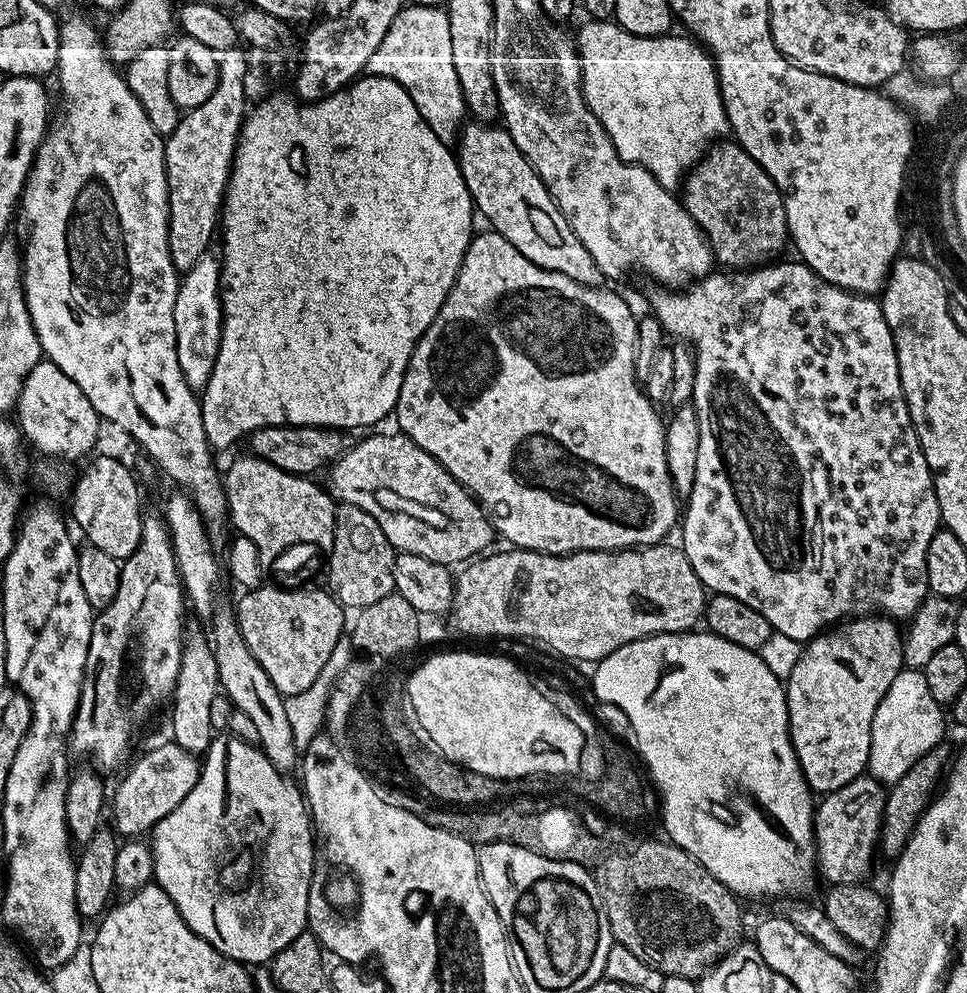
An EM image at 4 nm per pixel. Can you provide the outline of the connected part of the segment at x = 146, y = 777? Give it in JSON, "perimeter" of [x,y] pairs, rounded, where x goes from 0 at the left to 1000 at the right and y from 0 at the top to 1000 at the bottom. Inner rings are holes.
{"perimeter":[[[181,747],[173,748],[155,754],[129,779],[128,787],[120,794],[120,803],[117,806],[115,803],[114,822],[116,818],[120,825],[119,837],[125,843],[145,844],[156,839],[163,827],[172,824],[172,820],[176,820],[176,816],[180,816],[180,812],[184,812],[184,808],[188,808],[205,788],[209,769],[204,758],[188,755],[188,751]]]}

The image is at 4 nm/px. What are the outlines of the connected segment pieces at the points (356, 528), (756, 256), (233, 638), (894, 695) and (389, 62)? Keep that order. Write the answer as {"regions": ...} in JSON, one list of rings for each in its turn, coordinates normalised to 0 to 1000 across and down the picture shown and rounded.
{"regions":[[[[365,508],[347,511],[346,542],[339,554],[338,591],[353,611],[371,614],[386,609],[408,595],[407,570],[411,555],[395,536],[395,532],[378,514]]],[[[740,143],[732,152],[724,158],[724,161],[716,168],[711,176],[705,182],[705,204],[707,210],[718,220],[718,224],[732,241],[736,250],[737,259],[750,266],[753,272],[774,272],[783,264],[794,264],[810,252],[811,246],[816,245],[815,225],[813,224],[813,211],[811,210],[811,197],[805,191],[805,187],[776,159],[771,150],[760,143]]],[[[224,611],[217,621],[217,644],[219,654],[225,667],[225,679],[231,700],[240,706],[241,714],[256,720],[267,734],[267,751],[283,767],[285,774],[292,778],[301,778],[301,773],[308,769],[308,758],[304,751],[303,736],[300,735],[300,723],[296,721],[295,702],[279,687],[279,679],[267,671],[267,663],[259,659],[259,651],[254,651],[254,642],[250,642],[250,634],[244,628],[244,617],[239,611]]],[[[936,672],[920,687],[920,695],[916,695],[916,703],[908,707],[908,715],[904,715],[904,727],[900,735],[900,763],[896,774],[897,780],[904,782],[915,792],[921,792],[953,763],[962,754],[969,752],[976,741],[977,714],[966,707],[966,699],[962,699],[962,691],[958,691],[958,683],[950,673]]],[[[428,2],[415,8],[387,54],[383,54],[378,73],[382,77],[403,79],[415,85],[420,95],[428,99],[432,115],[441,119],[441,127],[453,135],[455,142],[464,147],[473,144],[482,121],[482,110],[474,75],[469,75],[465,18],[459,8],[432,6]]]]}

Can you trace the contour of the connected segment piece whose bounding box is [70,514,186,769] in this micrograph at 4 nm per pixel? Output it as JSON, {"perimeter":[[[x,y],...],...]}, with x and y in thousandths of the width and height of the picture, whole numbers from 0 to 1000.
{"perimeter":[[[164,519],[149,520],[147,526],[147,542],[143,546],[143,554],[139,554],[139,558],[134,558],[134,562],[127,565],[124,574],[124,585],[122,586],[122,598],[118,602],[118,606],[114,606],[114,610],[102,613],[98,617],[95,625],[95,641],[93,642],[93,655],[89,663],[89,671],[87,672],[88,680],[87,690],[83,693],[83,706],[81,707],[81,715],[79,722],[74,728],[74,740],[72,742],[72,753],[75,758],[79,757],[83,761],[92,761],[95,765],[100,765],[104,769],[102,772],[120,773],[132,761],[132,756],[137,753],[137,748],[141,745],[141,740],[145,737],[145,732],[164,715],[165,712],[173,710],[178,704],[178,696],[182,694],[182,684],[186,678],[186,668],[188,667],[188,655],[190,654],[190,641],[192,639],[192,623],[190,624],[190,610],[192,614],[192,597],[190,595],[190,587],[186,585],[186,575],[182,569],[182,559],[178,553],[178,539],[174,536],[174,529]]]}

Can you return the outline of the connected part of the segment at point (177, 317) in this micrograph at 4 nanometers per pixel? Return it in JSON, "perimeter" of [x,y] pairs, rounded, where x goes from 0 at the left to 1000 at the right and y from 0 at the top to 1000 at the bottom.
{"perimeter":[[[213,256],[201,264],[196,273],[189,275],[186,291],[180,300],[180,332],[182,333],[182,351],[184,352],[184,369],[188,369],[188,377],[192,385],[201,393],[209,393],[215,387],[217,377],[221,373],[221,365],[225,361],[225,348],[230,340],[230,324],[232,313],[228,307],[228,272],[230,266],[219,256]]]}

